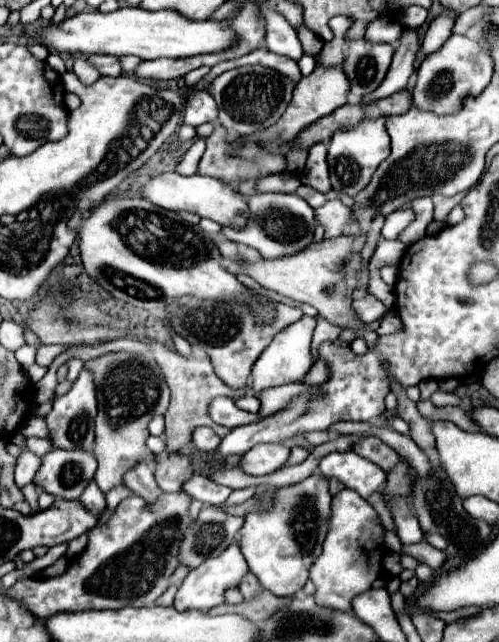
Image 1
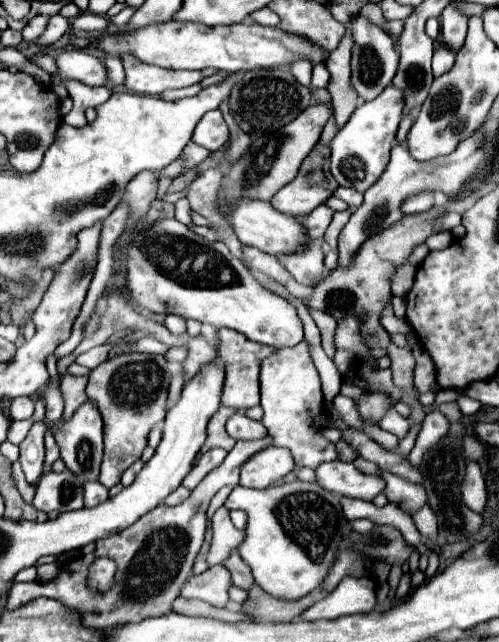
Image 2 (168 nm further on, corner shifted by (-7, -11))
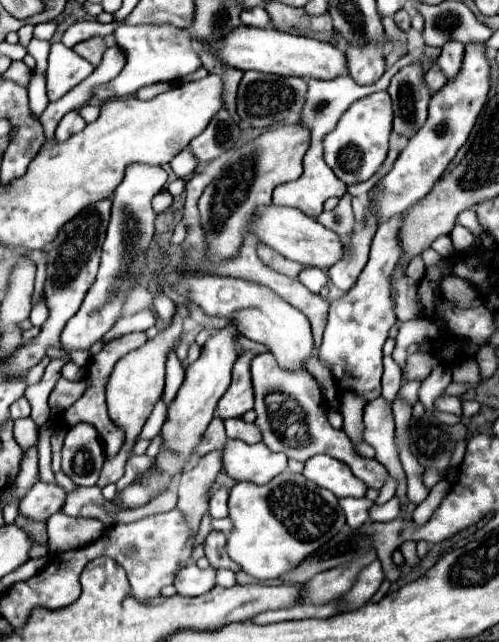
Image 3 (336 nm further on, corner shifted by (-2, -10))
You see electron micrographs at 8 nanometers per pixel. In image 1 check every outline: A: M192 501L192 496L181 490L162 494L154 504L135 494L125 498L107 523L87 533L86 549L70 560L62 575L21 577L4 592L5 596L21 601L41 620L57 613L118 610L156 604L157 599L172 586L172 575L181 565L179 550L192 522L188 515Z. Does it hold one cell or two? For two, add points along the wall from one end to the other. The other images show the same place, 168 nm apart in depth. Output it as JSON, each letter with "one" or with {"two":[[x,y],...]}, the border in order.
{"A":"one"}

